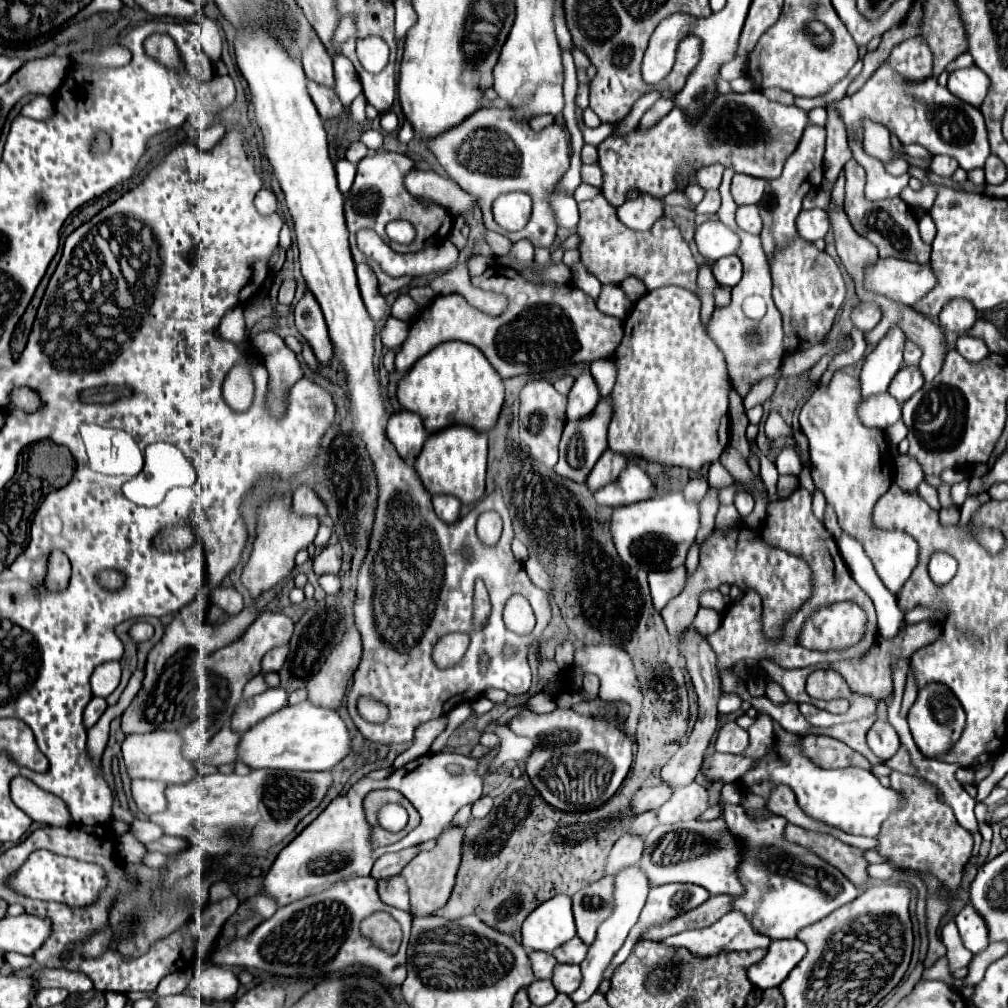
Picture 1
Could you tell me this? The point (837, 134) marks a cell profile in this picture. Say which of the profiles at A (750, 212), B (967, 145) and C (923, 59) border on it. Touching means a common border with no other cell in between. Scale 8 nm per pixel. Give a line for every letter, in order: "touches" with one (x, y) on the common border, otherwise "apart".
A: apart
B: touches (840, 119)
C: apart

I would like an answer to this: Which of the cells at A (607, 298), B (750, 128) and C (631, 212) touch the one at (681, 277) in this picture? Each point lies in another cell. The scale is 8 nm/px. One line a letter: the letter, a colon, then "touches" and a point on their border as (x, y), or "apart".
A: touches (611, 282)
B: touches (607, 200)
C: touches (633, 228)

